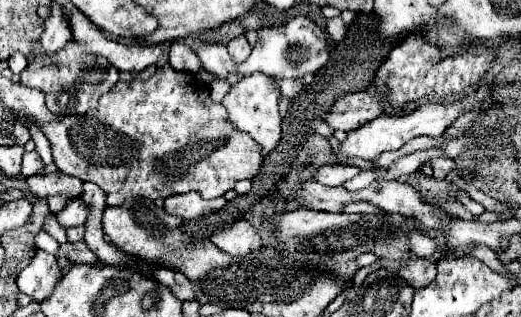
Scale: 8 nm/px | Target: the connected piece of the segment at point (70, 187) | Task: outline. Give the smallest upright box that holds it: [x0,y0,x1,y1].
[27,172,81,214]

